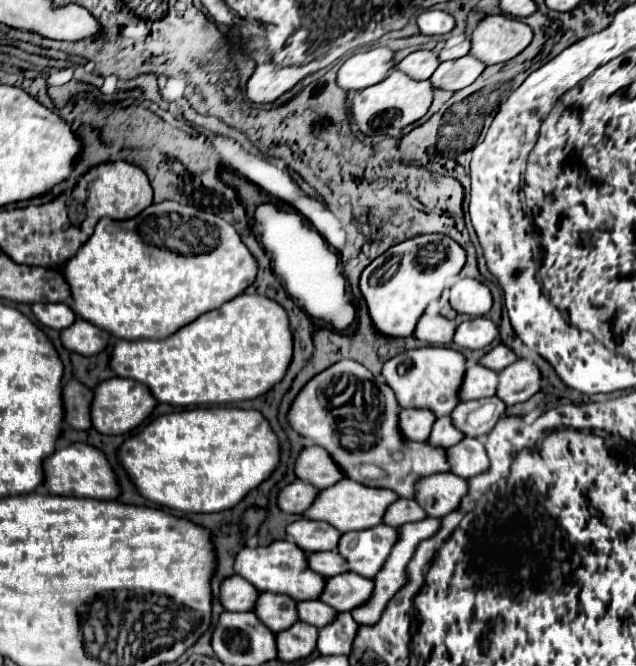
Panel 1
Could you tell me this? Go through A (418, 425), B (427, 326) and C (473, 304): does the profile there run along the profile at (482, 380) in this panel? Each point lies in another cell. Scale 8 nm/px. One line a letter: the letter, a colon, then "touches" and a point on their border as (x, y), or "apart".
A: apart
B: apart
C: apart

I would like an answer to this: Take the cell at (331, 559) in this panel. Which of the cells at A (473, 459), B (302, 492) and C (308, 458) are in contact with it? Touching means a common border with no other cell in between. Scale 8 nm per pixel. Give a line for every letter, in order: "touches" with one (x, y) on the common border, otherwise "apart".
A: apart
B: apart
C: apart

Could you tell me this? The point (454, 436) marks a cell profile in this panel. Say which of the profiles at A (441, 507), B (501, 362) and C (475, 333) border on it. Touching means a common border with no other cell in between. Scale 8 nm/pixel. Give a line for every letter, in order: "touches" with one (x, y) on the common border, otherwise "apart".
A: apart
B: apart
C: apart

